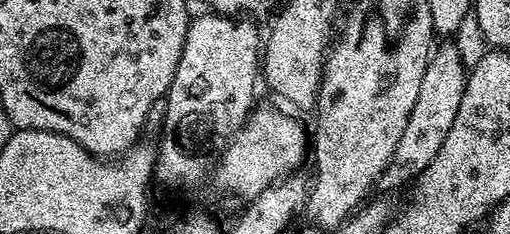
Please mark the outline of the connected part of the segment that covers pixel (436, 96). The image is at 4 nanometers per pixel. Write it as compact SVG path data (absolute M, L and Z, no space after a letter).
M438 43L427 62L427 70L424 71L423 83L419 88L419 98L415 100L411 118L407 118L403 138L399 138L399 146L395 146L391 162L377 180L377 188L380 191L389 192L400 184L408 185L416 181L421 172L427 170L427 166L431 166L431 158L439 154L439 146L443 146L443 138L447 138L447 130L451 130L455 114L459 114L459 102L463 102L466 75L467 69L456 43Z

